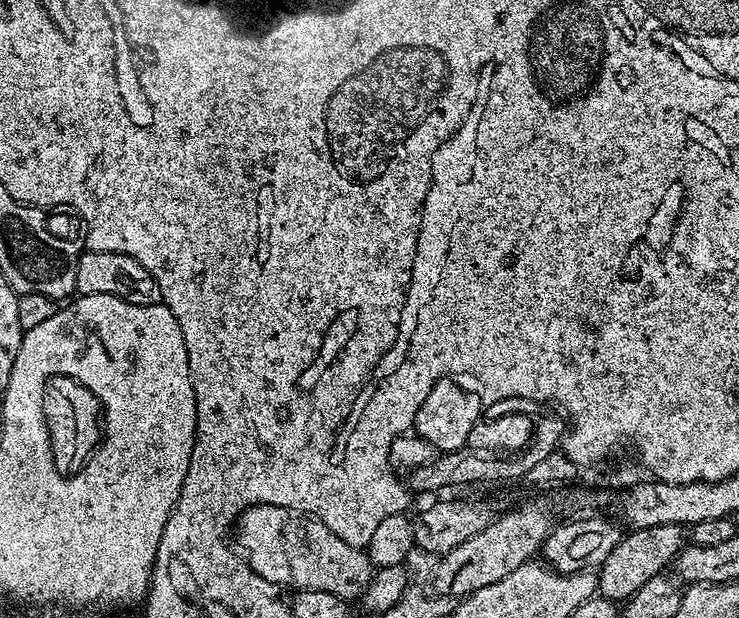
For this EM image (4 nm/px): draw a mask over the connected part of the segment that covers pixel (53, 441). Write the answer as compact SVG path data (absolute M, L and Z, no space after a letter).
M48 372L43 377L43 392L41 395L42 426L45 430L46 446L50 450L51 469L55 470L56 476L60 479L74 478L82 474L83 467L86 467L86 450L94 442L94 430L96 430L96 414L98 414L98 394L92 388L88 388L80 376L68 376L68 372Z

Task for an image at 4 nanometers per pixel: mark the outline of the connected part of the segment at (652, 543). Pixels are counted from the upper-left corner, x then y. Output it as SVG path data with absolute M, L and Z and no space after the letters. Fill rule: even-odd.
M681 525L633 528L610 550L610 558L598 569L598 592L605 600L627 602L650 578L661 575L675 561L686 544L686 532Z

